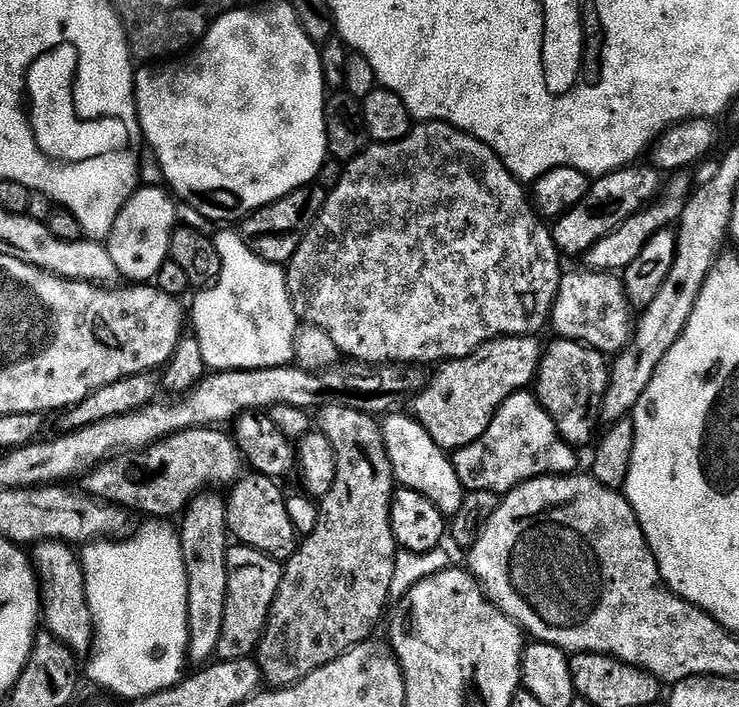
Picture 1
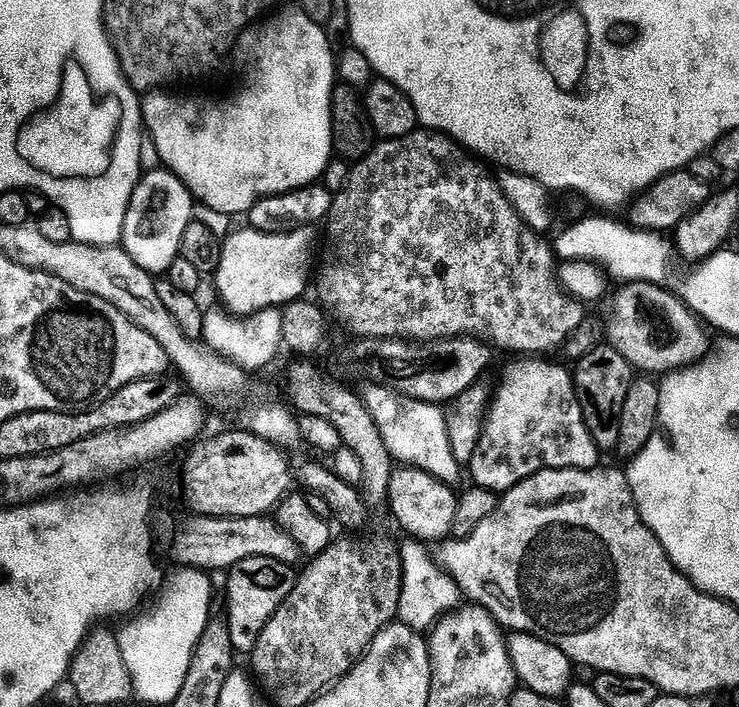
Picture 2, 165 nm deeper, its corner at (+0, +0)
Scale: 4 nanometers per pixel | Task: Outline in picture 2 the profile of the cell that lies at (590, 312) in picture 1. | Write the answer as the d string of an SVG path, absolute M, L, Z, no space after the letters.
M627 283L614 300L608 340L640 374L667 374L699 365L710 350L709 331L680 297L663 285Z

